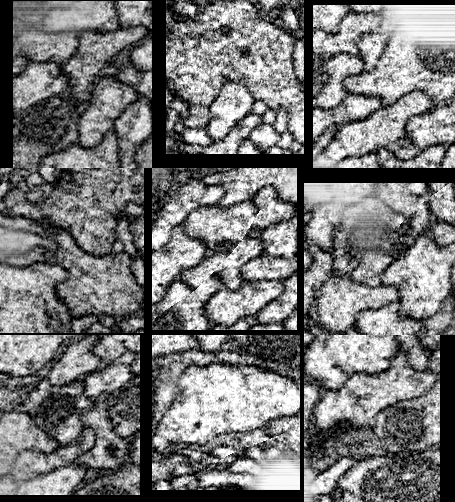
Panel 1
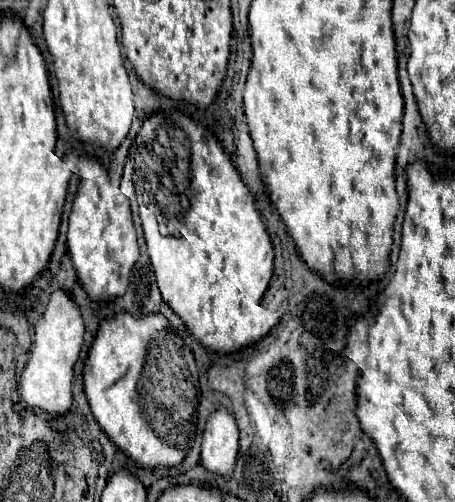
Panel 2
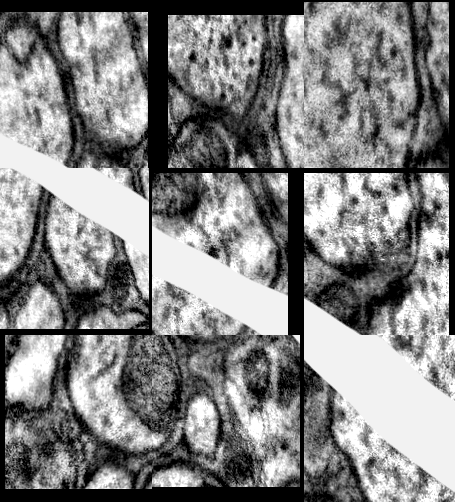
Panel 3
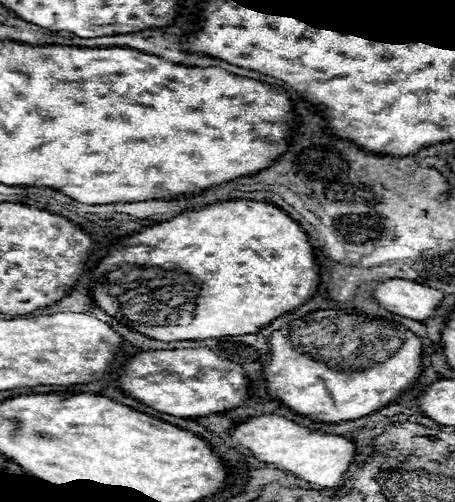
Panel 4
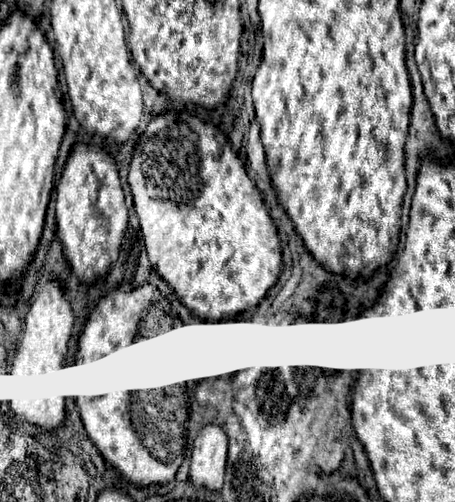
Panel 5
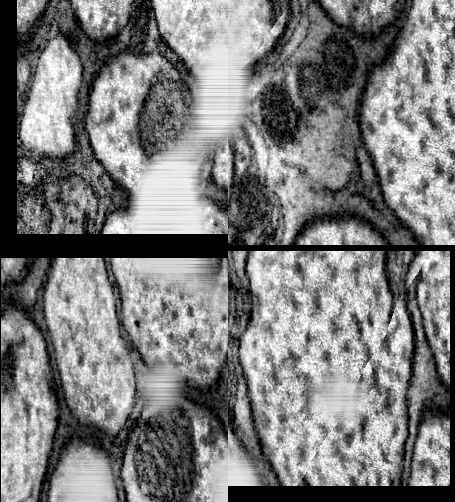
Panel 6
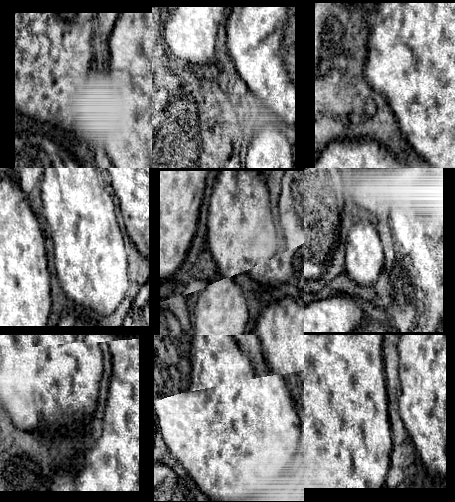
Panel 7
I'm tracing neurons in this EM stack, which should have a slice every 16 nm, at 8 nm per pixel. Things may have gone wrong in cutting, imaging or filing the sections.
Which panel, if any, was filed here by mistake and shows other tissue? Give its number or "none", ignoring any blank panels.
1

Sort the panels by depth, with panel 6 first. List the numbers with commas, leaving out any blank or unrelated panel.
6, 5, 4, 2, 3, 7

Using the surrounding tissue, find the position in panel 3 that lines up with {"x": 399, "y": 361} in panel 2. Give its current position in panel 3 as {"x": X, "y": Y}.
{"x": 432, "y": 336}

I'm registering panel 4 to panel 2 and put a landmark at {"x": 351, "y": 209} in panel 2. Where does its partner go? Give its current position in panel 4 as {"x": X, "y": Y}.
{"x": 216, "y": 114}

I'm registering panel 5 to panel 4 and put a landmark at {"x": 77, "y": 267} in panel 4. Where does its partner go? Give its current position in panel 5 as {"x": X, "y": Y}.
{"x": 188, "y": 97}

